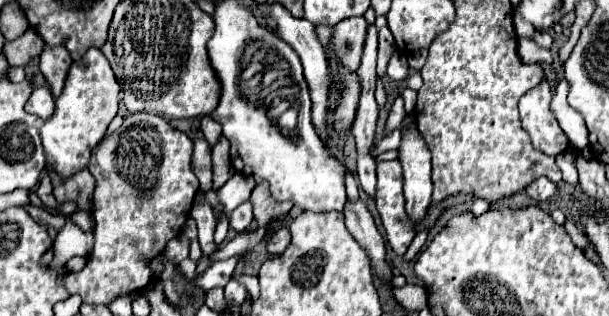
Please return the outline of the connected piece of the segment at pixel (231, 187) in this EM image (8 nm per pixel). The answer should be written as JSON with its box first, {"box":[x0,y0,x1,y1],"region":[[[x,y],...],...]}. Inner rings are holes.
{"box":[203,172,257,214],"region":[[[235,172],[221,190],[217,190],[217,192],[209,190],[209,192],[203,194],[203,198],[205,198],[211,206],[215,206],[217,202],[223,202],[225,212],[229,214],[229,212],[235,210],[239,204],[243,204],[245,200],[249,200],[251,190],[253,190],[255,186],[257,186],[257,180],[255,180],[253,176]]]}

